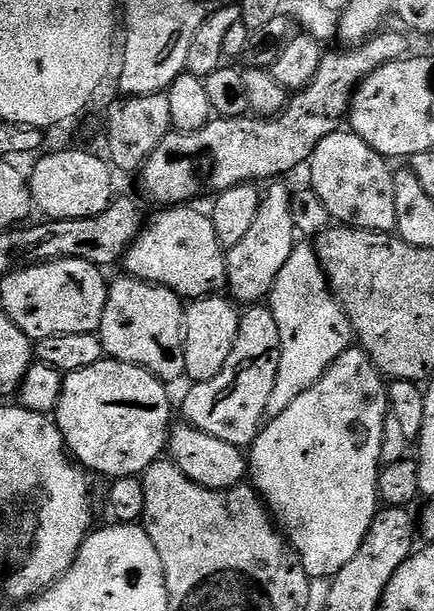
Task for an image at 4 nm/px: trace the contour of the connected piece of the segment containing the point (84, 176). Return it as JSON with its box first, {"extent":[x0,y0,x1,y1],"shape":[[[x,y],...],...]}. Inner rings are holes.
{"extent":[27,148,114,222],"shape":[[[71,148],[64,151],[44,152],[35,159],[32,173],[27,176],[33,207],[53,222],[82,220],[106,212],[114,200],[112,174],[114,170],[103,157],[88,150]]]}

